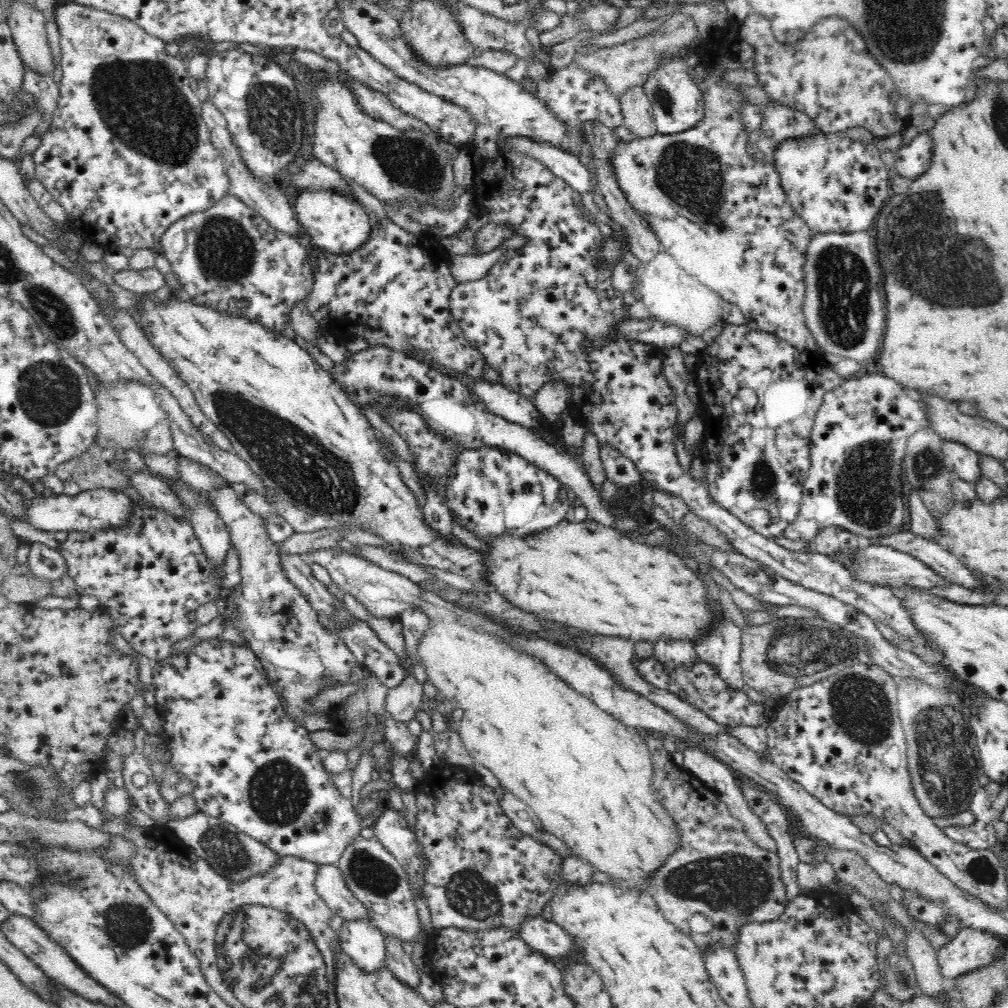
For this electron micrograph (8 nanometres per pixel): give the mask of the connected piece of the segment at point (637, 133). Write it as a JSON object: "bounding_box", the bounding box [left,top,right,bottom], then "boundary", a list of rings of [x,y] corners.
{"bounding_box":[619,86,657,139],"boundary":[[[640,86],[628,89],[619,98],[622,125],[621,134],[628,138],[645,139],[657,135],[653,108]]]}

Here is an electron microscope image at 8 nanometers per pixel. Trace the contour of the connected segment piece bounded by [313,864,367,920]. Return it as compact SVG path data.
M336 864L317 865L313 886L318 897L329 907L336 920L367 916L366 908L347 888Z

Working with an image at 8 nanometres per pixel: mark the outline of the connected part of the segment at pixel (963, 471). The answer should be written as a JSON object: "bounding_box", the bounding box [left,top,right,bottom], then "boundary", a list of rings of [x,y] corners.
{"bounding_box":[941,438,982,488],"boundary":[[[942,438],[941,444],[947,467],[961,479],[964,487],[972,488],[974,480],[982,473],[979,454],[957,440]]]}

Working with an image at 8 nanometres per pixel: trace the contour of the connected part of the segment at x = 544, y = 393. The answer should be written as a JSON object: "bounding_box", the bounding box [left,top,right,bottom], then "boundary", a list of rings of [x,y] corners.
{"bounding_box":[533,384,568,425],"boundary":[[[552,384],[542,388],[533,403],[546,423],[556,425],[566,412],[567,401],[568,394],[565,385]]]}

